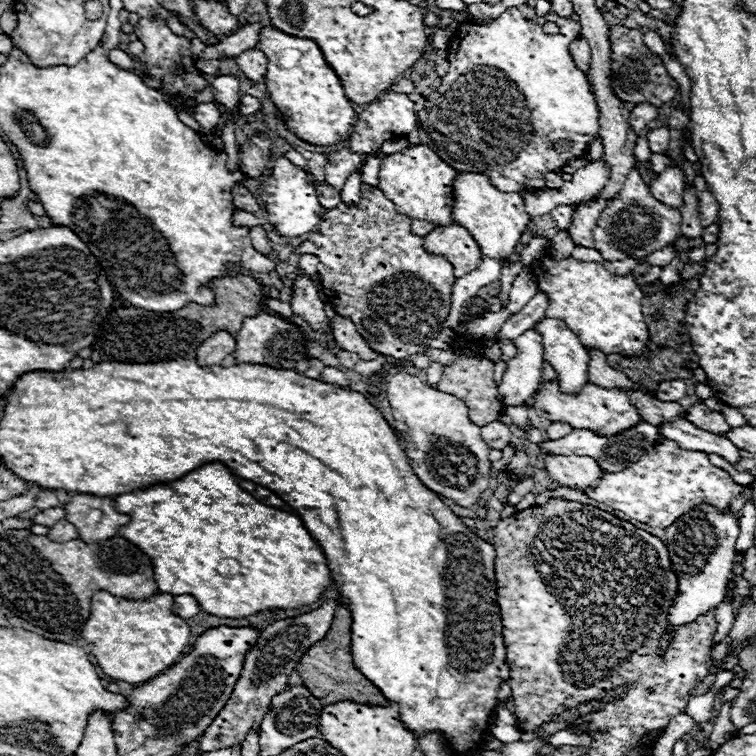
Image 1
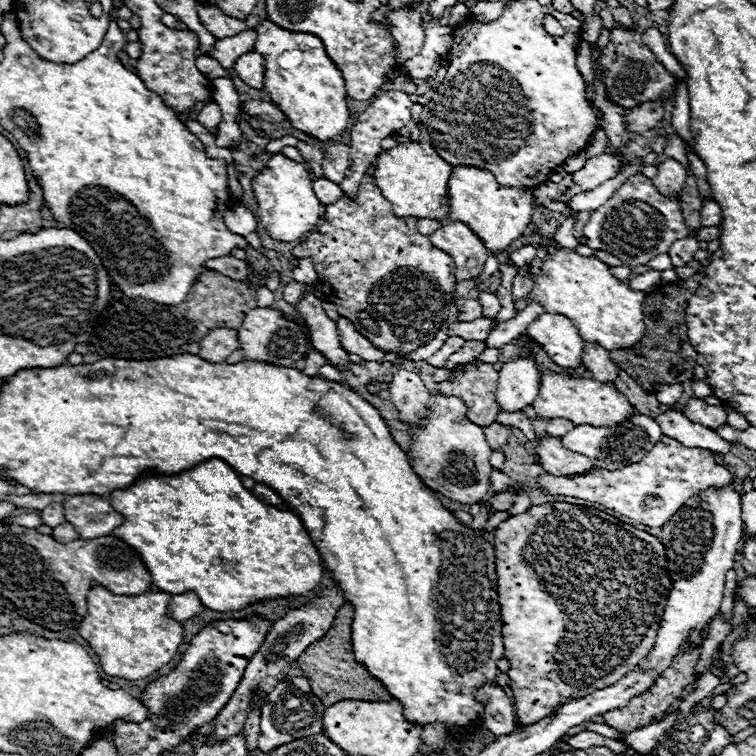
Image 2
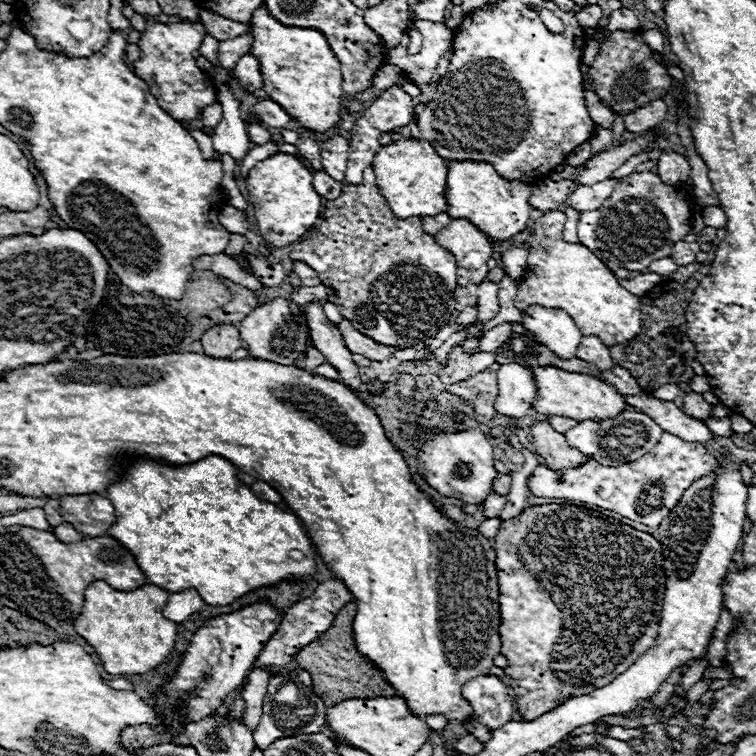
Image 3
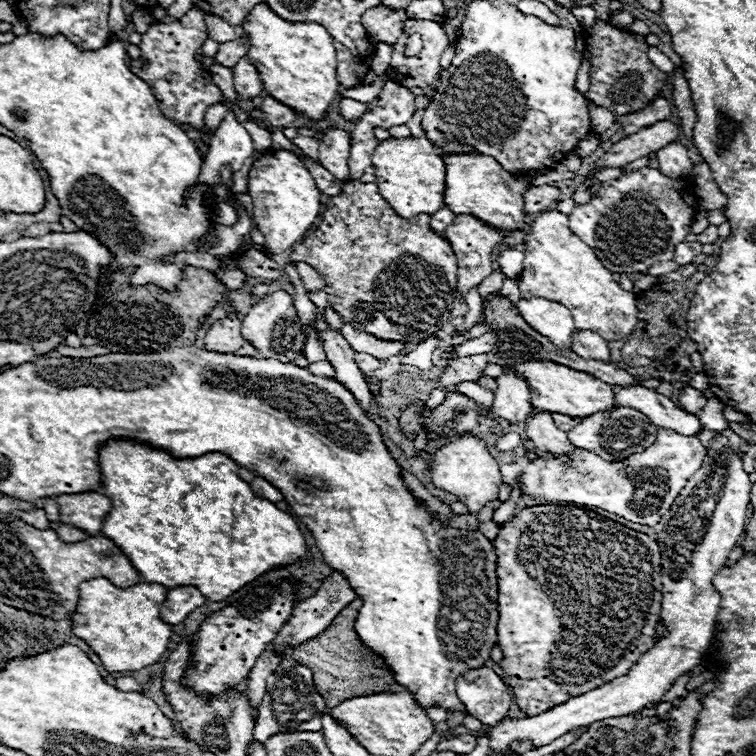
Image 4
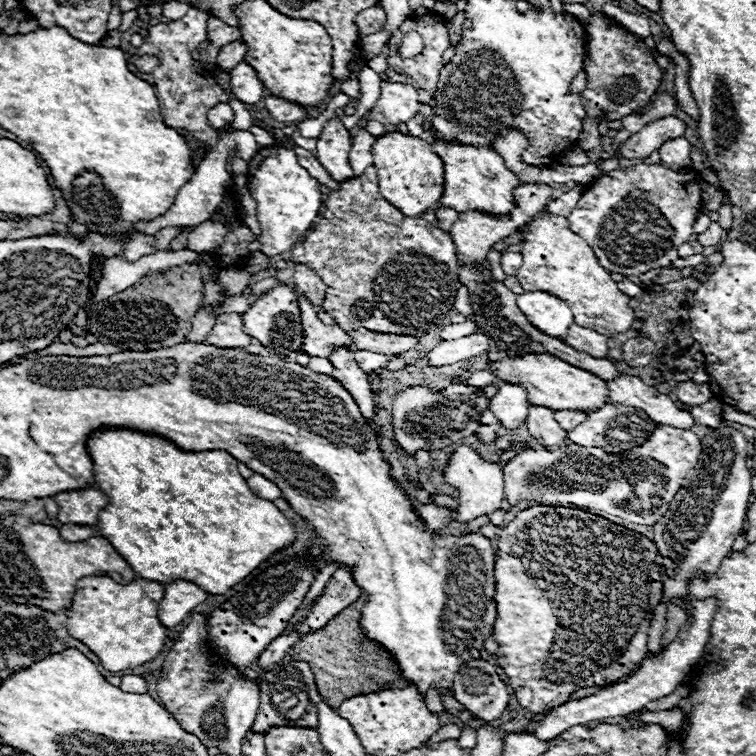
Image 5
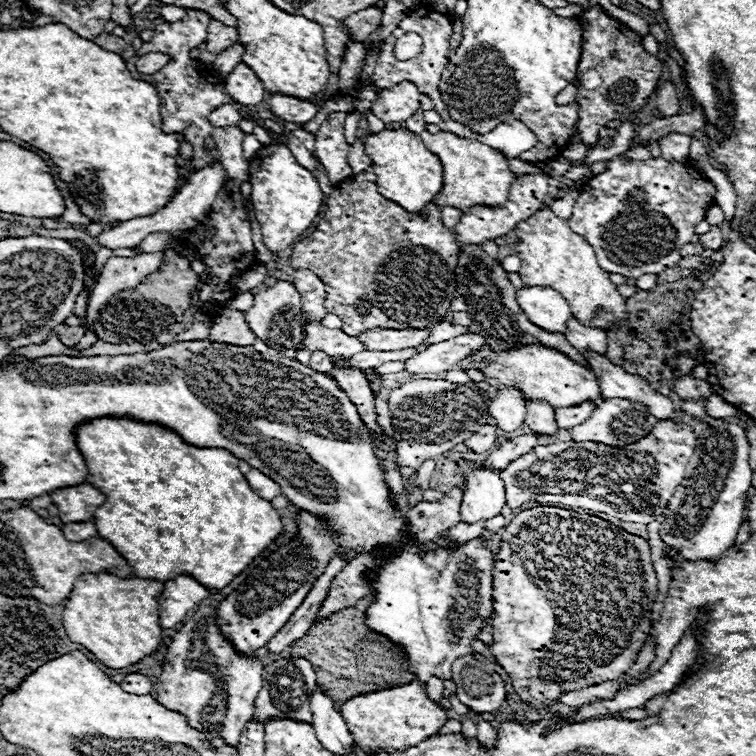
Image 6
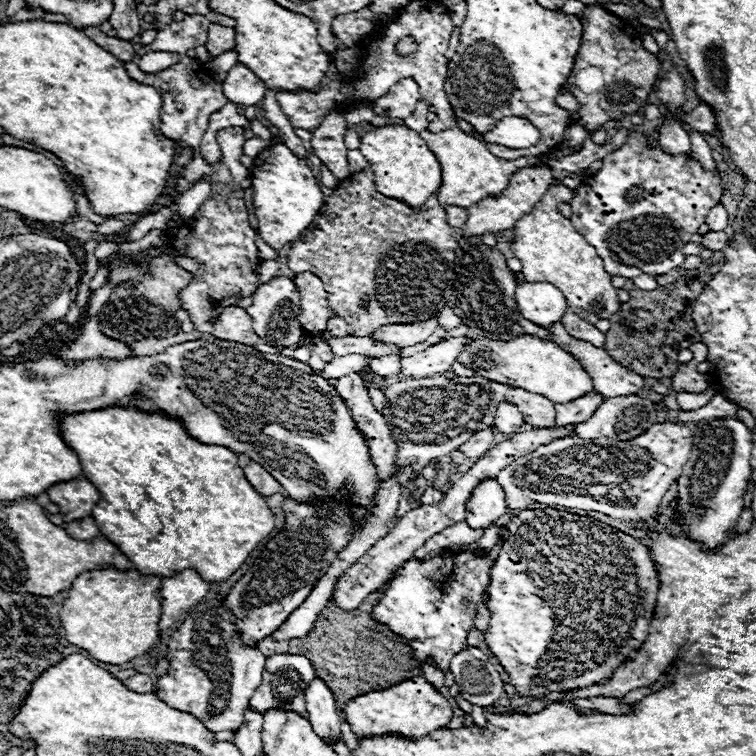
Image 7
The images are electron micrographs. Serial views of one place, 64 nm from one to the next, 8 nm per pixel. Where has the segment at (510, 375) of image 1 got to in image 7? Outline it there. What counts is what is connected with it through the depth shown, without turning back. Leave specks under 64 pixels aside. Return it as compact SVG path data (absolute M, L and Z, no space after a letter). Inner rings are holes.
M500 404L494 416L494 428L502 434L514 434L524 424L522 414L512 404Z

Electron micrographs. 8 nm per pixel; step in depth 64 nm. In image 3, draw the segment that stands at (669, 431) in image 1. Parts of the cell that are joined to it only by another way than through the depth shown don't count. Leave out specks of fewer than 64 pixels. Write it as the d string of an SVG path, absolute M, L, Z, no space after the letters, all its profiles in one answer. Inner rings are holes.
M640 392L636 396L624 396L624 402L638 412L648 414L664 432L676 434L686 442L706 442L712 438L712 432L704 426L702 420L684 414L674 402L664 402L654 398L650 392Z

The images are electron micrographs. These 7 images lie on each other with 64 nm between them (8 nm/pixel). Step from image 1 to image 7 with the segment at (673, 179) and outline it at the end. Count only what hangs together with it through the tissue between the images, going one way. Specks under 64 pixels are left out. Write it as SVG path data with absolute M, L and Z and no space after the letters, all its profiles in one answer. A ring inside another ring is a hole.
M666 114L662 118L658 142L668 154L684 154L690 150L690 136L672 114Z

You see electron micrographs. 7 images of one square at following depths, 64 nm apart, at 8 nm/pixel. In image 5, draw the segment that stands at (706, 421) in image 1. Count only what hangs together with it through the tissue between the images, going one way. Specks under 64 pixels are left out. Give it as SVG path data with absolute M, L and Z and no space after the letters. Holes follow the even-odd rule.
M692 380L678 382L674 394L686 406L700 406L700 404L704 404L712 398L712 392L710 392L708 384L694 384Z

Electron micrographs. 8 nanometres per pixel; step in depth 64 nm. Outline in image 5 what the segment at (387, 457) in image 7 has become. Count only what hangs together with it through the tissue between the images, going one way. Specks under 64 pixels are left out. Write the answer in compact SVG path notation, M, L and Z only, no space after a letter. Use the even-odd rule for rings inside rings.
M334 348L334 352L328 356L334 372L332 378L336 378L356 400L360 406L360 412L368 422L374 418L374 392L370 390L368 374L360 370L360 366L354 362L354 352L346 348Z

